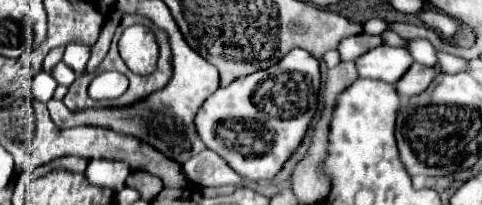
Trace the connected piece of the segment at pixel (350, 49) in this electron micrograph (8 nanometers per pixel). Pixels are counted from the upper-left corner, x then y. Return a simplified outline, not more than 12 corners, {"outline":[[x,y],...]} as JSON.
{"outline":[[349,36],[339,44],[341,60],[357,60],[383,44],[381,36]]}

